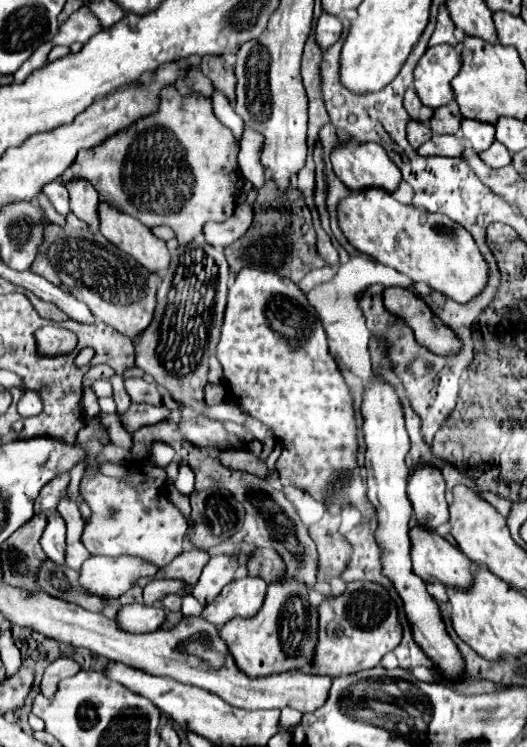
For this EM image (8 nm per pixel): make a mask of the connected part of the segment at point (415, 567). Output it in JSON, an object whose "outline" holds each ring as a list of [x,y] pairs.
{"outline":[[[412,527],[410,529],[410,537],[412,537],[412,571],[422,577],[426,583],[444,583],[446,587],[472,587],[472,561],[460,553],[458,547],[452,547],[446,539],[442,539],[438,533],[434,531],[426,531],[422,527]]]}

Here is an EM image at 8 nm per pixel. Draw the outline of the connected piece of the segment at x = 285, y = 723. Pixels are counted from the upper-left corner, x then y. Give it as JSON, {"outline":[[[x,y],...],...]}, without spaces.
{"outline":[[[286,707],[280,715],[280,729],[288,731],[288,727],[294,727],[294,723],[300,723],[300,719],[302,719],[300,711],[292,711],[292,709]]]}

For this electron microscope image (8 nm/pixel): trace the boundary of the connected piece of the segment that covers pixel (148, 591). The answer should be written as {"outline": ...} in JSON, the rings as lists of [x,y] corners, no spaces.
{"outline":[[[152,579],[146,587],[144,587],[144,603],[146,605],[152,605],[156,601],[160,601],[162,597],[166,595],[180,595],[180,597],[186,597],[186,589],[190,585],[188,583],[180,583],[180,579]]]}

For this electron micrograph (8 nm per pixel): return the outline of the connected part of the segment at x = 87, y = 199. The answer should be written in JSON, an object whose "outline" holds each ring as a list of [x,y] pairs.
{"outline":[[[76,179],[76,183],[64,183],[64,187],[70,193],[70,209],[72,213],[86,221],[90,227],[98,227],[98,195],[96,189],[84,181],[84,179]]]}

